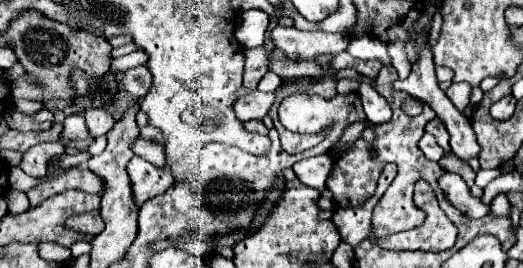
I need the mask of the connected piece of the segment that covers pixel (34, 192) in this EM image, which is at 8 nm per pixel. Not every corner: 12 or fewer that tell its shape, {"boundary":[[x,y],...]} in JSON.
{"boundary":[[72,167],[32,187],[30,207],[44,199],[76,189],[104,193],[104,181],[90,169]]}

